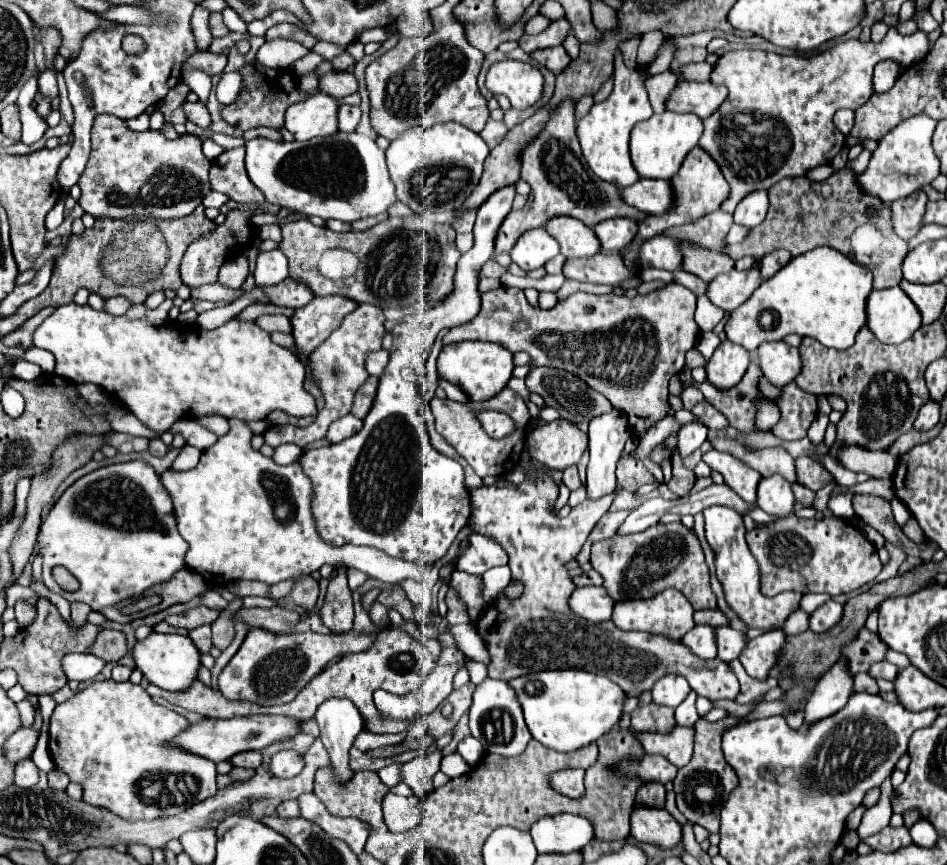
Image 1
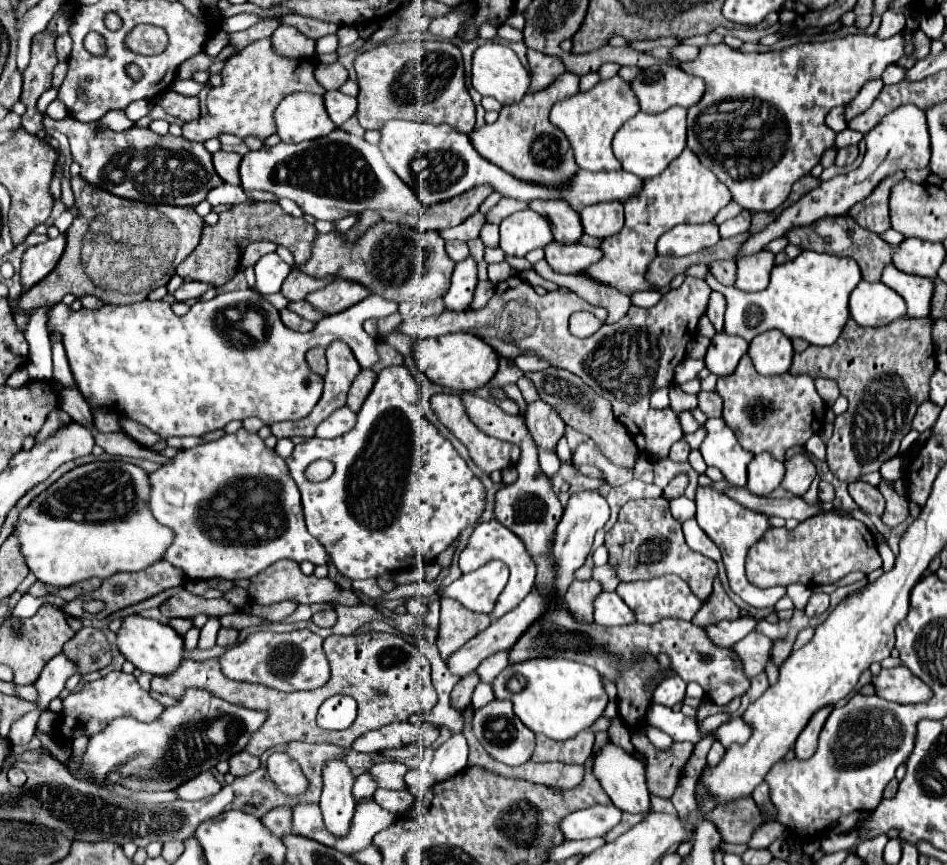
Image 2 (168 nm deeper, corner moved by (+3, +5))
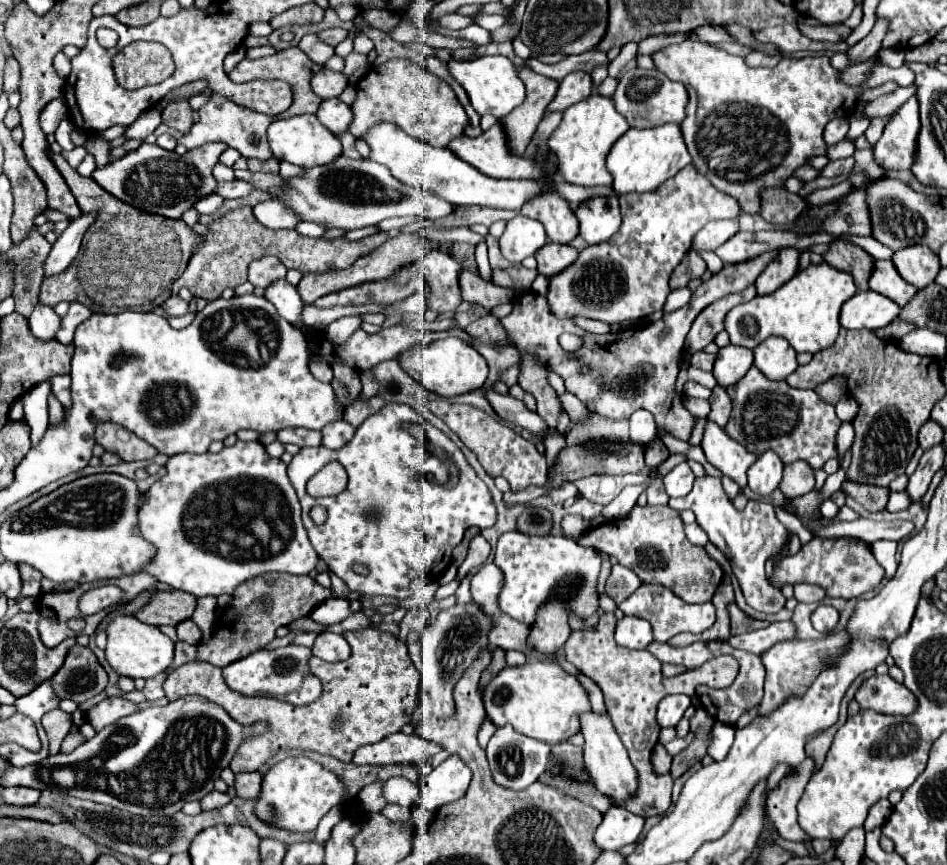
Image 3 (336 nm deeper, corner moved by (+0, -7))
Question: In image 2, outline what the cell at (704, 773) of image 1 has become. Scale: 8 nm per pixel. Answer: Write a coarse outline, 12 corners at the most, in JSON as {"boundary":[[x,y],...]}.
{"boundary":[[748,799],[708,811],[728,843],[748,843],[762,823],[758,807]]}

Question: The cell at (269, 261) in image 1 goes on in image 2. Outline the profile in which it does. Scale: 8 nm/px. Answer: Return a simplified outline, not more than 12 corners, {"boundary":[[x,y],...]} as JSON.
{"boundary":[[276,253],[256,263],[256,289],[278,293],[290,265]]}

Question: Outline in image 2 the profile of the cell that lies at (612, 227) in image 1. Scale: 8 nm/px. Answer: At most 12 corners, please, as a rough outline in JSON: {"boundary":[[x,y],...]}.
{"boundary":[[620,201],[580,211],[584,233],[606,239],[624,227]]}

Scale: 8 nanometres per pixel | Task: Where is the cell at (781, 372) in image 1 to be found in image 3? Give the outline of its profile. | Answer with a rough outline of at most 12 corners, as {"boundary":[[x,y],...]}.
{"boundary":[[783,337],[755,349],[755,367],[767,379],[797,369],[795,349]]}

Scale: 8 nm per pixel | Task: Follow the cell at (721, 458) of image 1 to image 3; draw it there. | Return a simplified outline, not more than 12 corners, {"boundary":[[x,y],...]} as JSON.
{"boundary":[[705,425],[701,447],[709,463],[747,487],[757,455],[723,427]]}

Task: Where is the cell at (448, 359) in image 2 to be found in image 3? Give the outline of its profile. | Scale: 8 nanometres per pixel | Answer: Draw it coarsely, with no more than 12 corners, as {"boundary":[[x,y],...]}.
{"boundary":[[459,337],[397,359],[441,397],[481,389],[487,361]]}

